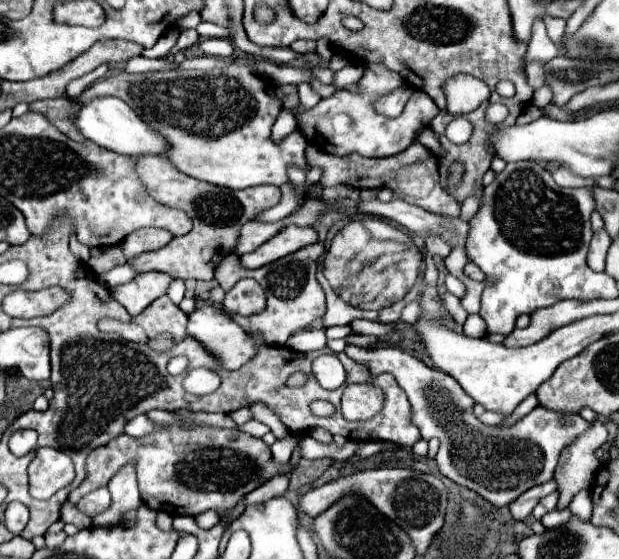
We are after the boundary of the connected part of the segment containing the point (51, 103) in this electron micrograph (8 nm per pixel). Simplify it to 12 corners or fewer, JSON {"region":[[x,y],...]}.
{"region":[[64,98],[36,100],[32,112],[44,114],[74,142],[86,142],[68,122],[70,102]]}

